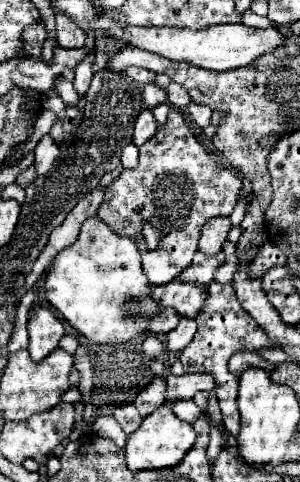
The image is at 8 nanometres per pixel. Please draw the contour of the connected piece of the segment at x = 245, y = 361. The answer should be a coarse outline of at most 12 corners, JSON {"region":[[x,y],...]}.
{"region":[[240,351],[232,355],[228,367],[240,375],[250,365],[264,371],[276,369],[256,351]]}

